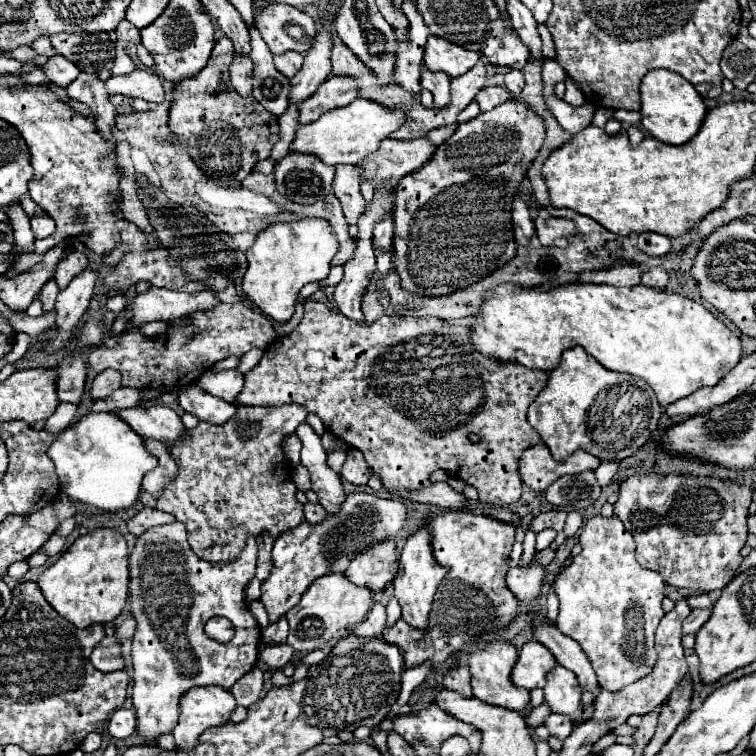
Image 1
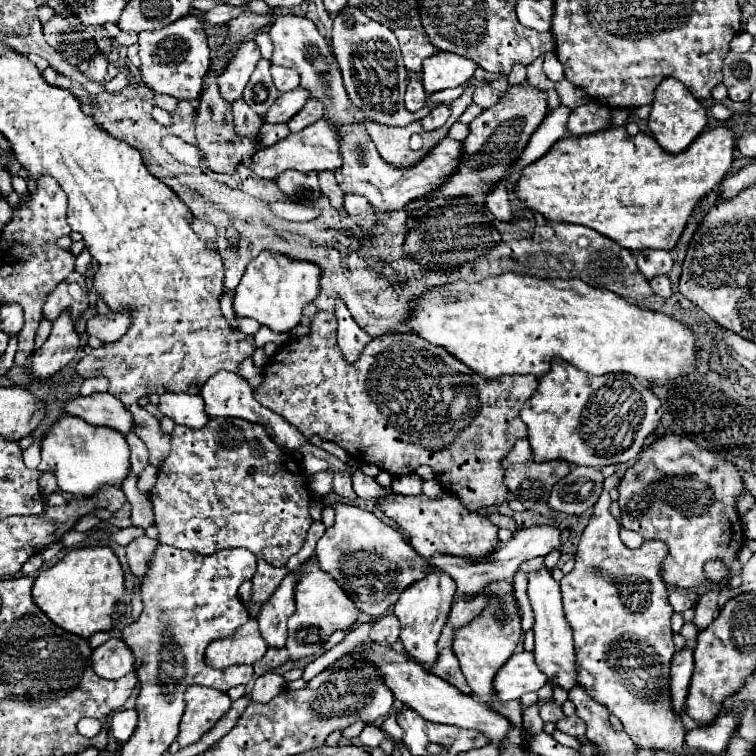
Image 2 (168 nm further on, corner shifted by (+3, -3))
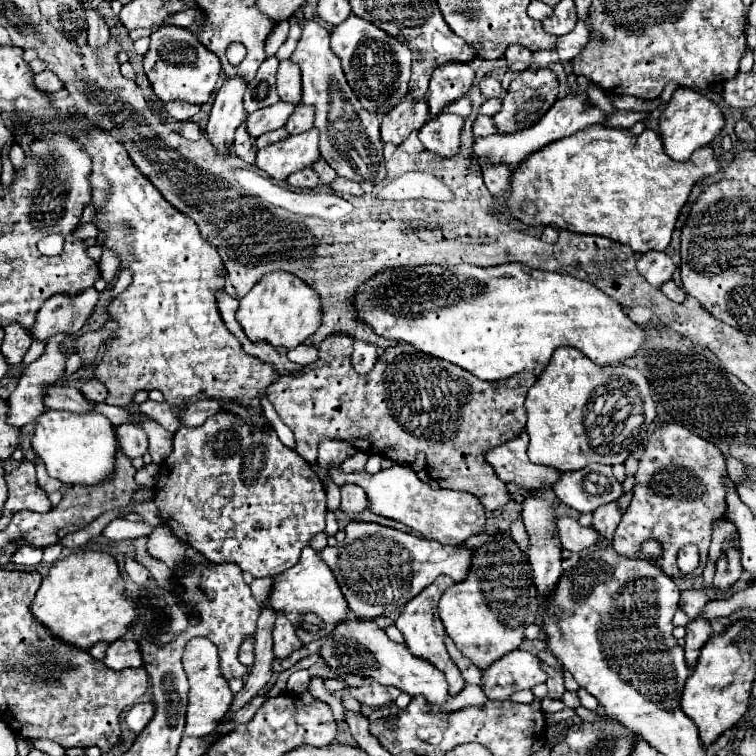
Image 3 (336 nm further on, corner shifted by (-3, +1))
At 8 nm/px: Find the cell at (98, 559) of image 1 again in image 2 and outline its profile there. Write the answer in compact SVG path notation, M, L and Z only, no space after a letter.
M109 546L73 548L55 566L39 572L33 584L35 604L63 630L81 638L95 632L109 632L119 614L119 604L125 600L125 574L117 554Z

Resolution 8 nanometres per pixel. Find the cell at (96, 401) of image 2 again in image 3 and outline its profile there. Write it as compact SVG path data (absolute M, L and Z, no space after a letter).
M49 386L43 396L43 404L51 410L69 410L69 412L91 412L93 404L87 402L77 388L71 386Z

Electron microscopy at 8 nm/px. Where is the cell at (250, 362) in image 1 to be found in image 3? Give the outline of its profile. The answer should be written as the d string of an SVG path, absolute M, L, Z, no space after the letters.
M303 344L303 346L297 346L295 350L289 350L289 352L287 352L287 358L289 358L291 362L295 362L295 364L309 366L309 364L313 364L315 360L319 360L319 354L317 354L317 348L315 348L315 346Z

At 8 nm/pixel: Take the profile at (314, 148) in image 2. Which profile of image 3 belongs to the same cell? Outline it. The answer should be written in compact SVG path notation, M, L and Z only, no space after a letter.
M307 130L261 148L257 152L255 164L273 180L283 182L295 170L311 166L315 158L319 158L319 132Z

